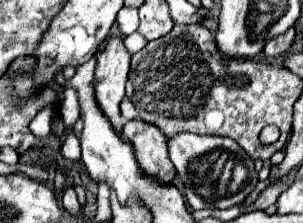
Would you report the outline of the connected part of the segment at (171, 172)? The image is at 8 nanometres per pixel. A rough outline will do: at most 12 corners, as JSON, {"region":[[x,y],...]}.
{"region":[[142,120],[122,132],[144,176],[172,184],[168,138]]}

